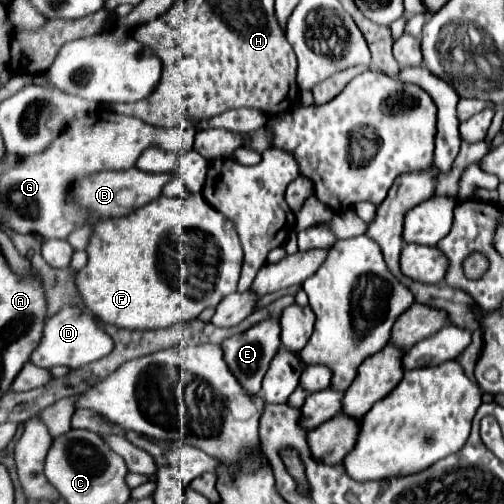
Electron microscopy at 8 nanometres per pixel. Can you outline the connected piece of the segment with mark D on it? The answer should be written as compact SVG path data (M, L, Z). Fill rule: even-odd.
M63 306L57 314L45 320L43 336L39 346L31 354L31 362L41 368L53 368L53 366L69 366L69 368L81 368L85 364L91 364L103 356L107 356L113 350L113 342L107 336L107 332L95 322L95 318L89 312L83 312L77 306Z

